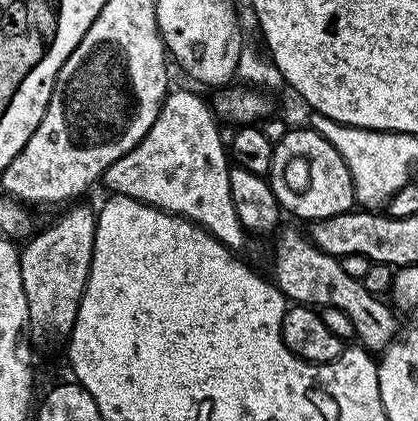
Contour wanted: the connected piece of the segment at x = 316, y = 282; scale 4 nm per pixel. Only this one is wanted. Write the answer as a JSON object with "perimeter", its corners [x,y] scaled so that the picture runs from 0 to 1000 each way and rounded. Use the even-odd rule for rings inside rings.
{"perimeter":[[[679,546],[670,549],[672,568],[653,584],[648,660],[694,720],[751,732],[811,732],[811,741],[840,760],[852,810],[885,836],[919,836],[935,815],[950,810],[952,748],[928,724],[921,729],[904,701],[878,694],[866,663],[830,656],[816,634],[816,615],[794,613],[766,594],[722,549],[718,556],[711,546]]]}

